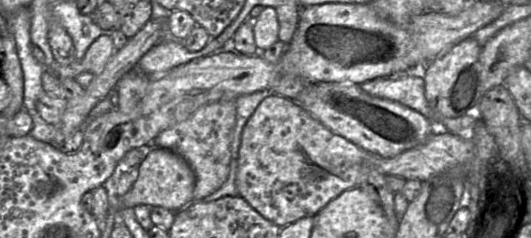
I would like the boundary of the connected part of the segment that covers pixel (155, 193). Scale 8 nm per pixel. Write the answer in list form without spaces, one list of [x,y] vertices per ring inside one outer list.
[[[149,147],[147,156],[140,164],[137,180],[131,189],[119,199],[119,209],[148,205],[179,212],[193,202],[194,188],[194,172],[181,156],[167,149]]]

